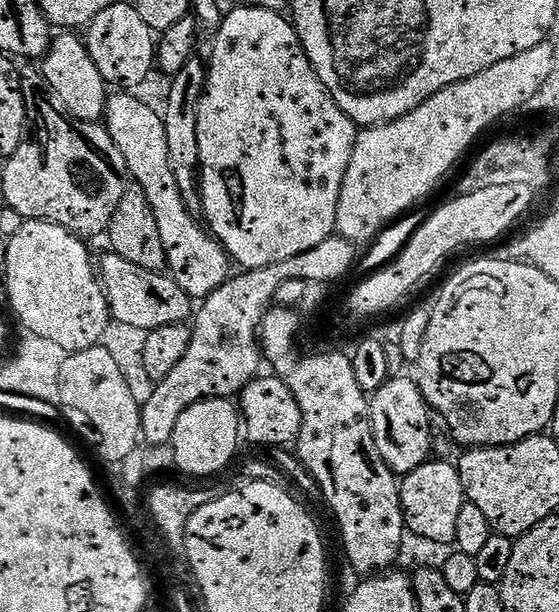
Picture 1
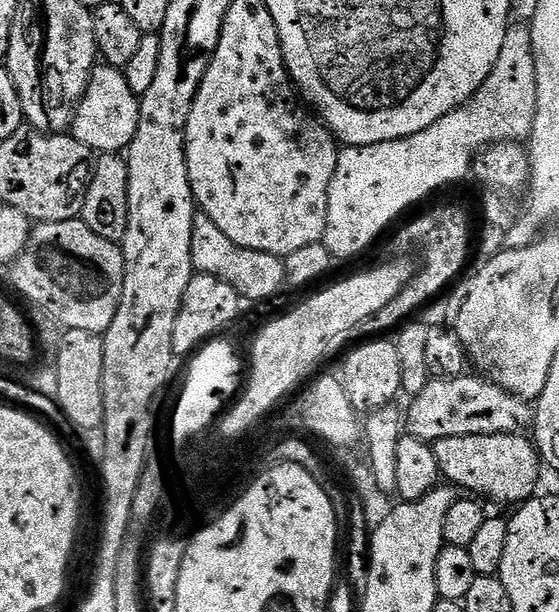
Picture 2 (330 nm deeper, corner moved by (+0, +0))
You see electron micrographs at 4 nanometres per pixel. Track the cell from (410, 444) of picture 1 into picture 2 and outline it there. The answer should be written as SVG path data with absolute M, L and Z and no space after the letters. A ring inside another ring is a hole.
M463 374L455 379L431 379L421 394L409 403L410 410L408 414L406 412L404 420L407 433L432 444L448 437L521 435L531 429L535 413L525 401L502 391L491 381L478 376L473 377Z

